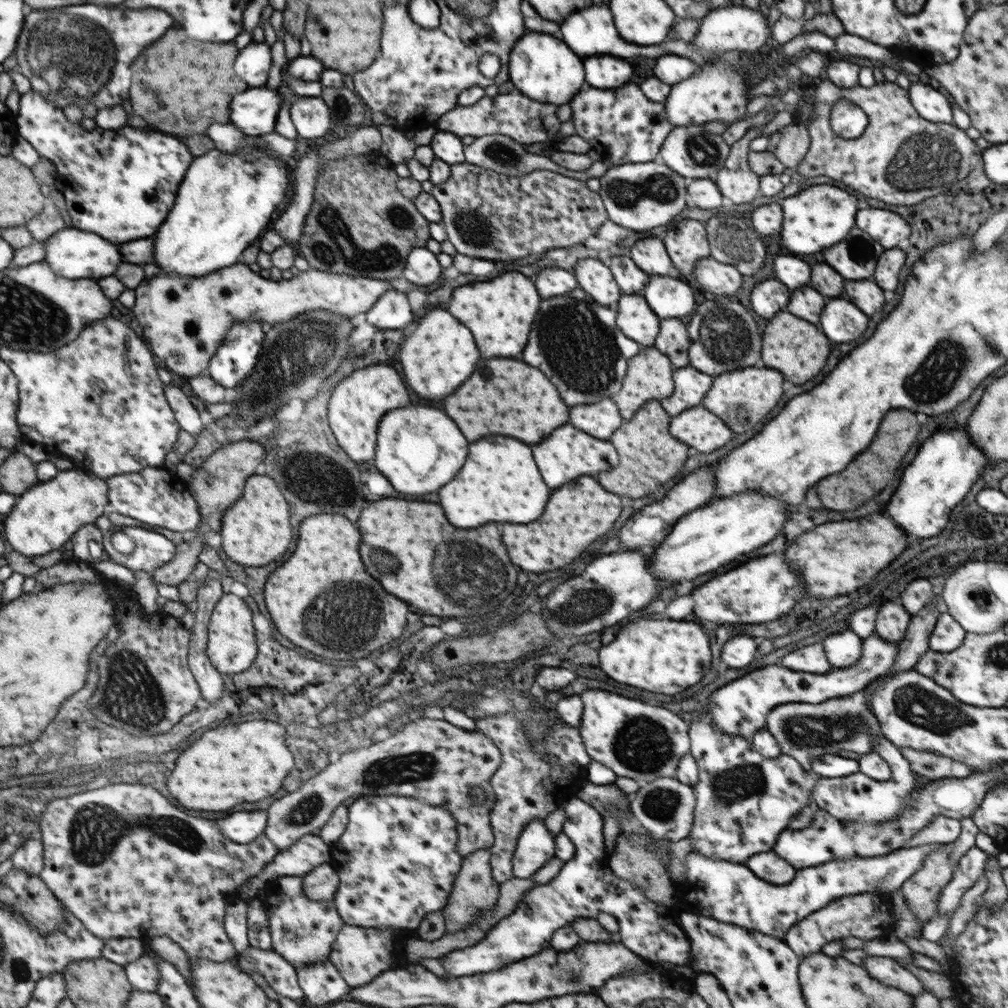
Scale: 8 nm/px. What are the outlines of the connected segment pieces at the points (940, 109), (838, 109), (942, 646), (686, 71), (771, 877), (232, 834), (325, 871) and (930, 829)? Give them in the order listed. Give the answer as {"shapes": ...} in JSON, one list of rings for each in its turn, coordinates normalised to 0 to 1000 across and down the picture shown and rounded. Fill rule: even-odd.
{"shapes":[[[[915,81],[904,82],[900,90],[905,105],[917,119],[930,122],[945,121],[945,107],[933,90]]],[[[833,97],[823,109],[823,126],[837,139],[851,137],[862,122],[860,113],[841,98]]],[[[936,604],[923,631],[922,645],[935,649],[944,647],[953,641],[957,631],[958,628],[954,621],[946,615],[939,605]]],[[[669,53],[654,57],[648,67],[650,76],[665,85],[676,82],[678,79],[688,75],[692,70],[693,64],[687,59]]],[[[766,844],[746,848],[739,858],[752,871],[769,878],[783,877],[791,865],[785,857]]],[[[232,806],[224,812],[218,812],[218,819],[222,819],[218,822],[230,835],[246,837],[264,826],[264,806]]],[[[321,856],[313,859],[301,870],[301,886],[310,893],[330,893],[336,882],[336,869],[334,863],[327,857]]],[[[931,809],[913,825],[896,837],[896,841],[907,841],[919,837],[946,836],[953,826],[953,814]]]]}

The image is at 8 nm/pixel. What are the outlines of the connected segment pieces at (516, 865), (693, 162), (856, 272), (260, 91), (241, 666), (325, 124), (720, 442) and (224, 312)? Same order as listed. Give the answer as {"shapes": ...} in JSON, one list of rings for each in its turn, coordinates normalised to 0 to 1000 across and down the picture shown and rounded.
{"shapes":[[[[529,812],[516,826],[509,847],[509,869],[527,869],[551,850],[551,830],[544,825],[540,812]]],[[[698,123],[672,125],[668,126],[656,146],[654,160],[681,178],[703,177],[708,180],[711,171],[719,164],[723,148],[716,134],[701,131]]],[[[847,226],[833,242],[817,248],[817,260],[841,278],[859,278],[867,272],[877,246],[859,230]]],[[[248,87],[228,103],[228,117],[242,133],[260,136],[273,129],[279,101],[276,87]]],[[[221,588],[214,598],[206,619],[206,638],[204,643],[210,661],[221,671],[238,669],[246,665],[254,654],[254,633],[250,621],[250,607],[244,597],[231,588]]],[[[294,96],[288,108],[289,118],[300,137],[326,135],[331,126],[325,104],[319,96]]],[[[696,401],[666,415],[665,431],[694,448],[708,448],[726,437],[727,427]]],[[[234,261],[206,275],[185,277],[160,272],[143,278],[134,286],[135,299],[130,307],[138,328],[143,330],[161,362],[179,373],[193,374],[206,371],[210,354],[234,319],[251,317],[265,325],[312,308],[325,308],[348,316],[353,312],[364,311],[389,286],[387,280],[312,266],[289,278],[272,279],[250,270],[242,261]]]]}

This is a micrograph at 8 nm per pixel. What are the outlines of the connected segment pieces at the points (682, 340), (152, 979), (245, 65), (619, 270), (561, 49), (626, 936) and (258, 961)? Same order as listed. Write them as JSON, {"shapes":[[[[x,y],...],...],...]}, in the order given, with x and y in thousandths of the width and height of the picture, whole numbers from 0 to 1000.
{"shapes":[[[[662,315],[656,318],[650,344],[662,352],[671,366],[684,362],[685,342],[681,317]]],[[[141,946],[122,959],[133,983],[155,984],[158,980],[160,966],[155,950]]],[[[249,41],[238,50],[238,62],[234,62],[234,71],[246,85],[263,85],[266,79],[266,71],[270,65],[270,54],[263,41]]],[[[609,254],[605,260],[605,268],[617,291],[621,293],[637,292],[644,281],[645,274],[635,268],[623,254]]],[[[522,32],[508,48],[505,58],[506,77],[520,95],[544,103],[562,103],[579,83],[579,63],[563,43],[542,33]]],[[[572,790],[563,792],[557,797],[562,807],[562,813],[557,819],[559,826],[569,836],[570,848],[567,853],[561,854],[556,865],[543,877],[532,878],[518,889],[515,899],[503,911],[498,911],[483,926],[482,929],[470,938],[463,938],[448,944],[442,945],[437,954],[446,969],[466,968],[467,966],[488,964],[496,962],[515,952],[530,948],[538,941],[546,939],[548,927],[552,923],[561,921],[573,910],[591,911],[595,905],[608,909],[614,917],[613,932],[623,941],[634,949],[638,949],[647,956],[653,954],[664,954],[665,956],[677,958],[684,954],[684,942],[686,935],[682,927],[677,923],[674,915],[665,909],[661,900],[651,897],[648,893],[642,892],[642,887],[633,879],[611,869],[606,860],[603,859],[603,847],[600,844],[600,835],[597,822],[596,808],[587,802],[579,794]]],[[[247,938],[247,942],[236,946],[231,954],[246,966],[256,963],[277,987],[290,992],[301,991],[302,985],[297,977],[294,961],[271,941],[260,942]]]]}

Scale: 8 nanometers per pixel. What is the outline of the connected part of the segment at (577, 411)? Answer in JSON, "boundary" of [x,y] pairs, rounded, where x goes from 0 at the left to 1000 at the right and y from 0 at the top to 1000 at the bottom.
{"boundary":[[[599,395],[597,399],[587,403],[581,401],[565,405],[565,421],[581,431],[587,431],[589,435],[603,437],[609,431],[609,427],[615,425],[617,415],[609,397]]]}

